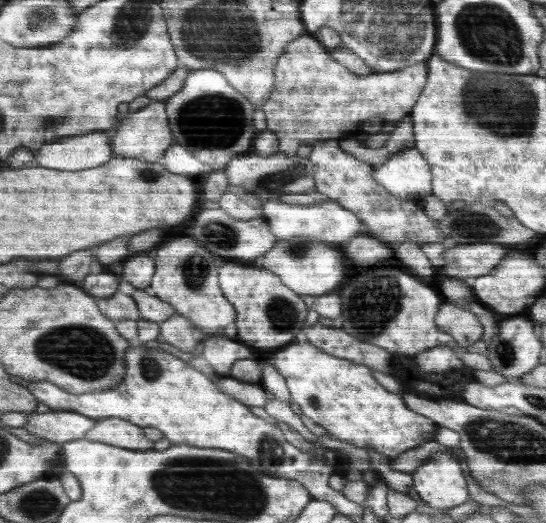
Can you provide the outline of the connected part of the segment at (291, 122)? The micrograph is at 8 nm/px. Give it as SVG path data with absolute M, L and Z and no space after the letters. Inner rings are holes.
M310 34L302 35L289 44L273 70L276 76L276 88L269 100L261 106L268 119L268 129L276 134L279 152L292 156L302 144L315 141L341 140L354 137L361 132L360 124L372 116L382 117L384 122L398 121L406 117L421 98L428 84L429 67L427 62L418 62L394 72L376 72L366 76L352 74L346 66L338 64L330 51Z

